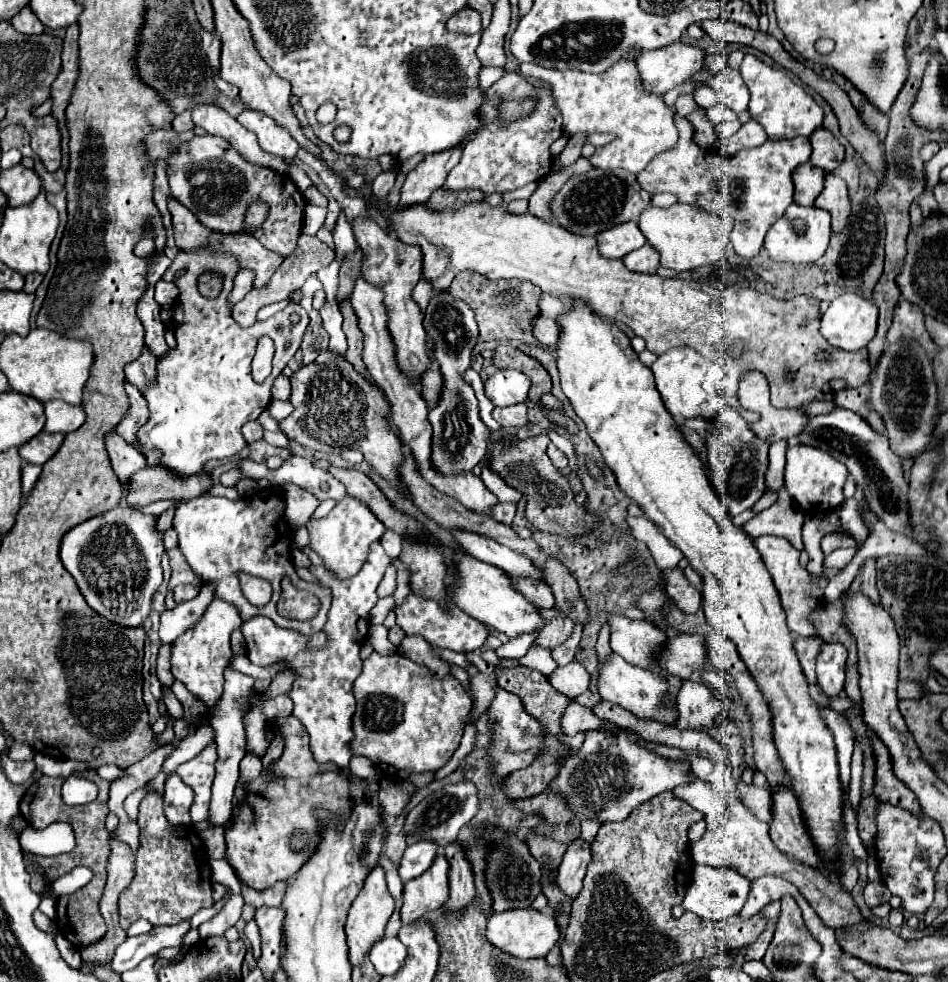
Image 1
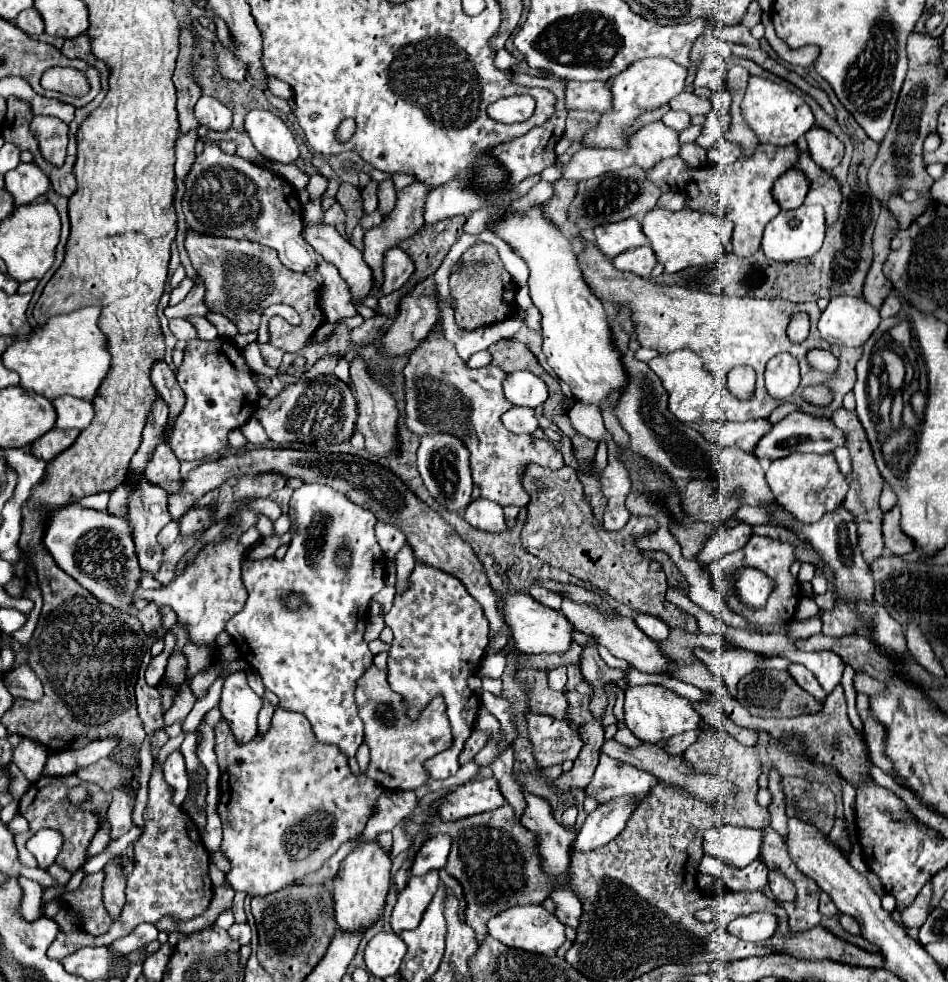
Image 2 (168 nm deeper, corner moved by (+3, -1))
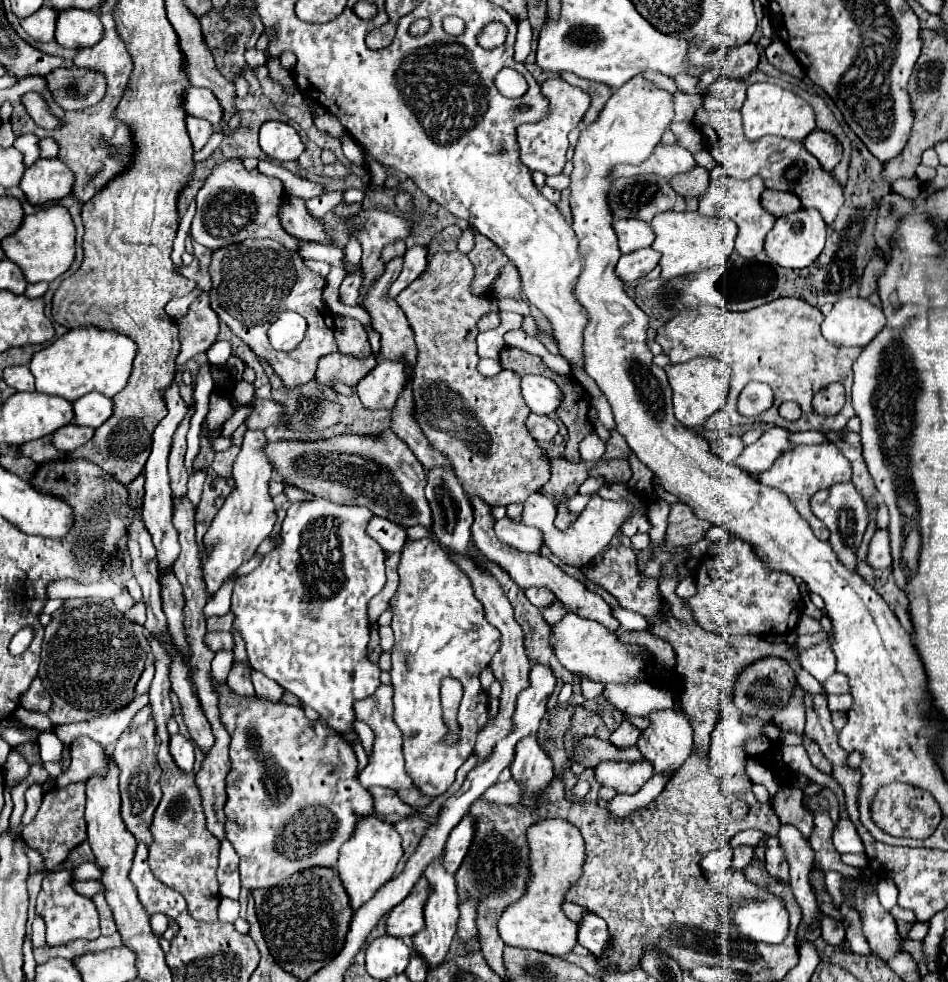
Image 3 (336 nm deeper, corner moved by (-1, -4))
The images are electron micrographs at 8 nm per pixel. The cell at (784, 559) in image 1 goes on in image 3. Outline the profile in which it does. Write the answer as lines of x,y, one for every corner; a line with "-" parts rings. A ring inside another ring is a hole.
732,537
728,543
716,543
714,547
714,557
704,557
694,569
696,577
696,587
698,593
692,599
686,599
698,625
710,633
716,635
786,635
792,631
800,619
800,593
794,577
788,573
774,573
772,569
766,569
762,561
758,561
758,555
746,541

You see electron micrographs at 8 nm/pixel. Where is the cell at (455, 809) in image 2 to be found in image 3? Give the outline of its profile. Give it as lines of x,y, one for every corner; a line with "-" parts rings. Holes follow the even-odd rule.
506,781
506,783
494,783
486,793
482,793
482,799
486,803
496,803
496,805
518,805
520,803
520,787
516,781

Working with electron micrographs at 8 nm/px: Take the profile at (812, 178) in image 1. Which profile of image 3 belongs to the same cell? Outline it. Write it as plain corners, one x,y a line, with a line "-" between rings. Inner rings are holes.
766,189
762,193
762,205
774,215
788,215
792,211
800,209
800,201
798,197
794,197
794,193
786,193
786,191
774,191
774,189

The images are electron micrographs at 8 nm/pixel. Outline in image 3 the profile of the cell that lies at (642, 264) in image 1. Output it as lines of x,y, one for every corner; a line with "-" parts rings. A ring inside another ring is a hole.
646,247
646,249
638,249
632,251
628,255
622,255
618,265
616,265
616,273
622,281
636,281
640,277
646,277
660,261
660,253

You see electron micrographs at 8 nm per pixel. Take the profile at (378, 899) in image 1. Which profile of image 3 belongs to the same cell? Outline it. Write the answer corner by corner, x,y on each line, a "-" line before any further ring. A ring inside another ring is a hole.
364,817
358,823
354,835
342,845
338,859
338,873
350,897
350,907
354,911
358,911
386,881
392,879
400,857
402,857
400,835
392,825
380,821
378,817

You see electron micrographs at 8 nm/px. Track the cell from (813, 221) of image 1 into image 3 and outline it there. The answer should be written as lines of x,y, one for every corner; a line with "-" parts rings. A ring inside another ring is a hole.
798,209
796,213
776,219
776,225
766,235
764,249
768,257
780,267
802,269
802,267
812,265
812,261
822,253
824,239
826,239
826,223
822,221
822,215
818,213
818,209

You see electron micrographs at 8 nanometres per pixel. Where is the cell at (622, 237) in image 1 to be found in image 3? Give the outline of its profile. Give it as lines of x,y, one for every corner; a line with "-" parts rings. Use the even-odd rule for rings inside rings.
620,219
612,223
622,253
632,253
642,247
650,247
654,241
652,227
639,219

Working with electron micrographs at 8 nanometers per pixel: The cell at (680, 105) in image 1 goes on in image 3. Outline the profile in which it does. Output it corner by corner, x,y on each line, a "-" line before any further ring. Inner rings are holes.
674,93
674,121
694,123
706,137
712,157
726,169
726,175
736,179
748,179
752,175
760,175
768,189
790,191
796,193
802,201
802,207
814,207
822,213
822,219
830,225
838,215
838,209
844,203
844,193
840,183
818,165
818,159
812,157
804,149
800,141
780,139
780,137
762,137
758,141
750,141
742,131
742,115
740,111
706,111
700,95

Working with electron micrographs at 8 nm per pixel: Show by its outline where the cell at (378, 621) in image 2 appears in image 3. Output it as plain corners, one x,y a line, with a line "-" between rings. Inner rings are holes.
378,627
378,635
380,635
380,647
384,651
390,651
392,649
392,643
394,643
394,633
390,627

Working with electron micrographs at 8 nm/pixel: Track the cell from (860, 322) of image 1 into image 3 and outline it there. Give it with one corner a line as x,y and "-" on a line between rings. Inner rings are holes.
848,297
824,317
822,335
838,347
866,347
884,325
886,317
880,307
862,297

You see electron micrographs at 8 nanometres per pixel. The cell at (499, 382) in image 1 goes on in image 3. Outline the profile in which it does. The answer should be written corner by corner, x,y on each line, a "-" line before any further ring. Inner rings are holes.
526,375
522,377
522,397
532,413
550,415
560,405
562,391
542,375

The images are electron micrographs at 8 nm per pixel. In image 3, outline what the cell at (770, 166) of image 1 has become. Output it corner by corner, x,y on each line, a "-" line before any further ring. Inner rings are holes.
722,175
714,181
710,181
706,193
700,197
698,211
702,215
716,215
716,217
730,217
738,225
738,237
736,237
736,251
742,257
756,257
764,249
764,237
772,229
776,217
768,213
762,203
760,195
764,191
764,181
760,177
750,177
746,181

